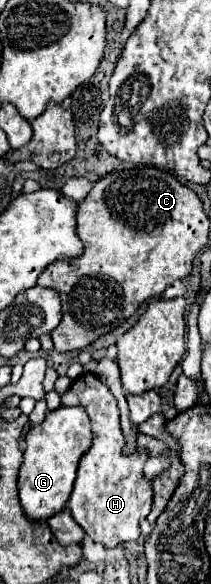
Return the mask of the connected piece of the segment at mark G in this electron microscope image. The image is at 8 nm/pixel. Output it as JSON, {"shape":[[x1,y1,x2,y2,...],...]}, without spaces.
{"shape":[[56,408,46,414,46,420,34,428,24,438,24,462,18,472,18,496,22,510,28,520,40,522,62,512,72,494,72,484,76,480,78,460,90,448,92,432,88,414,82,408]]}

